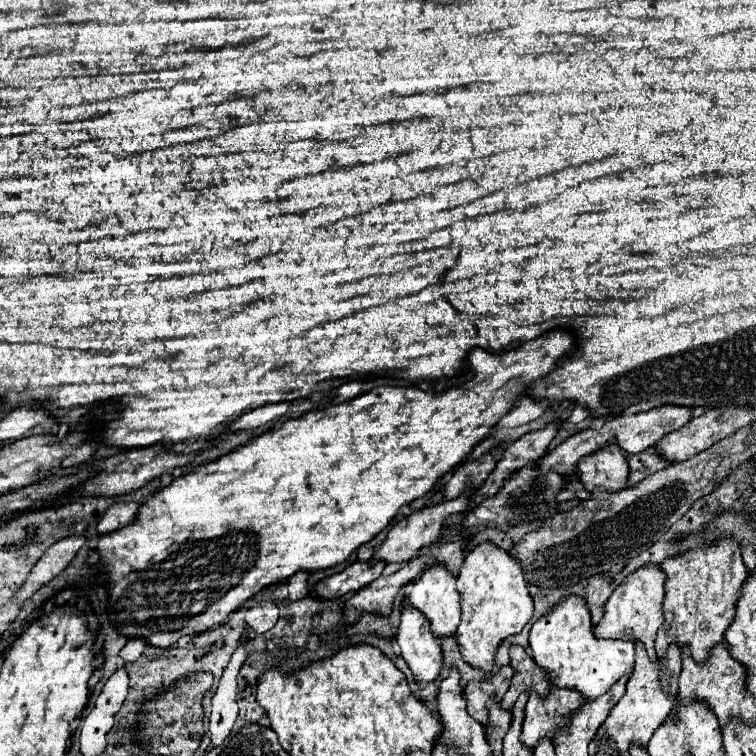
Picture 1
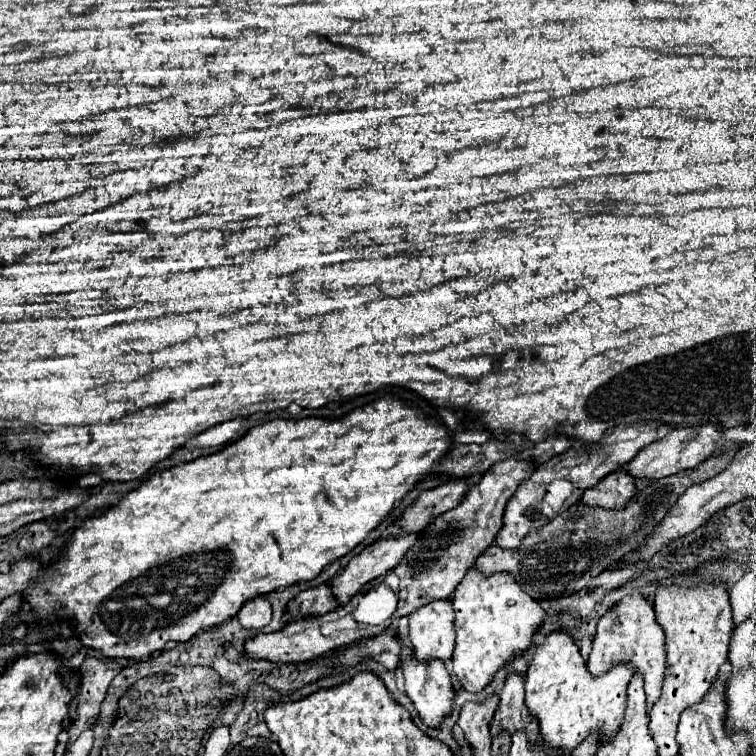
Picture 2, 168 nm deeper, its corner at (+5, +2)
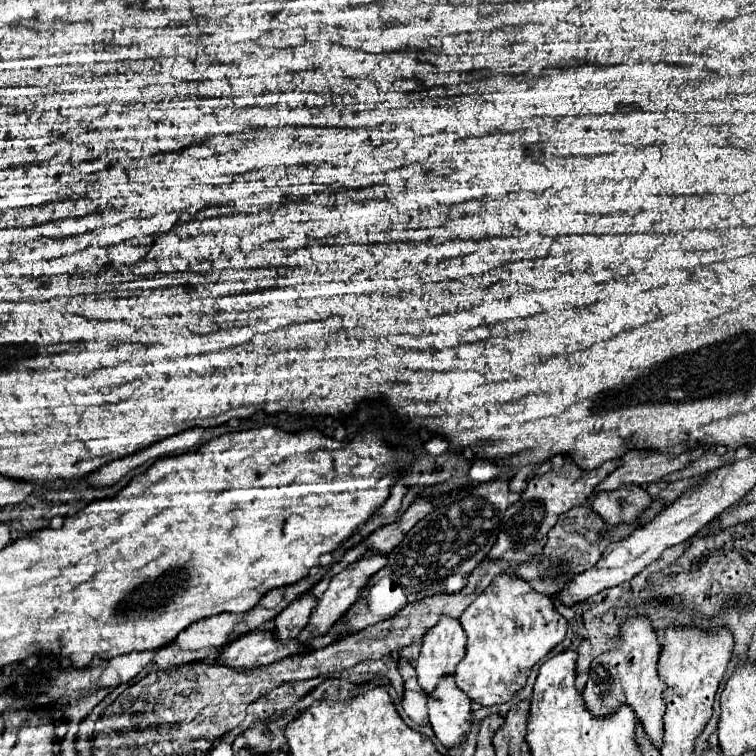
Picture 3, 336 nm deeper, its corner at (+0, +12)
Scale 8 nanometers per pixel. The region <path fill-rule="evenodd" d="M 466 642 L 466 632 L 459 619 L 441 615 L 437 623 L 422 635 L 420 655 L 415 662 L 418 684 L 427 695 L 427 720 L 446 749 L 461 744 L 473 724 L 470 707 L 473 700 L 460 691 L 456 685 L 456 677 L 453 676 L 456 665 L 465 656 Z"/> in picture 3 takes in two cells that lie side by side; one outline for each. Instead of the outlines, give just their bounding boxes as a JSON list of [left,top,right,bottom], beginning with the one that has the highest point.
[[415,615,467,693],[427,674,473,749]]

